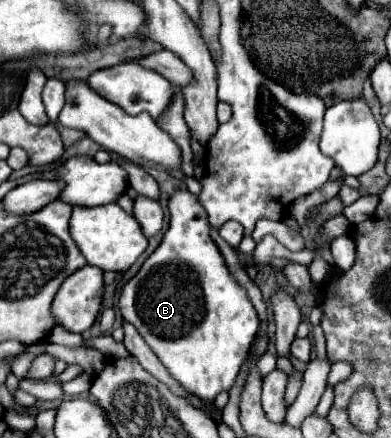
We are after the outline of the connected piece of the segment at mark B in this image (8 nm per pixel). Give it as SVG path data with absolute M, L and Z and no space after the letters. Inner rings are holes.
M178 190L168 208L170 228L162 244L122 288L118 306L124 320L136 326L174 380L190 394L212 402L220 392L234 386L260 320L212 242L206 210L198 204L198 198L188 190Z

